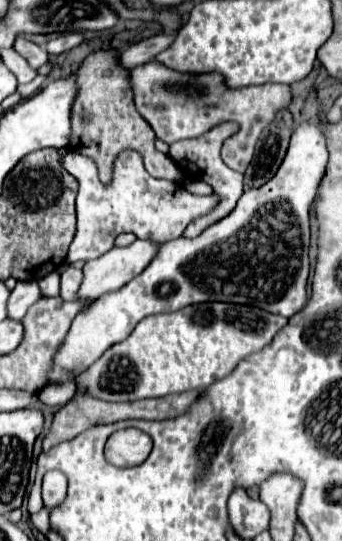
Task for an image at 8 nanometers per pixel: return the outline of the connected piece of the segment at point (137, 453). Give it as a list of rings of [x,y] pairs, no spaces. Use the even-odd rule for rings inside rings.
[[[137,429],[115,431],[109,437],[109,463],[117,467],[141,465],[151,453],[151,437]]]

